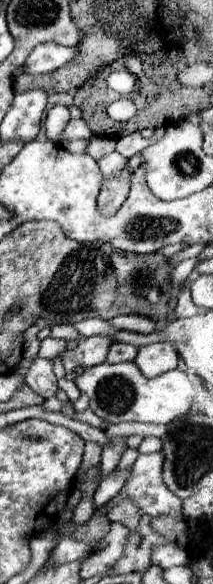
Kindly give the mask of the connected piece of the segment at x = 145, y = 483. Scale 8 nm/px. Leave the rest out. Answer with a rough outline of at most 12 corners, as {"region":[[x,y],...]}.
{"region":[[162,451],[140,455],[108,507],[130,497],[150,517],[184,521],[164,485]]}

